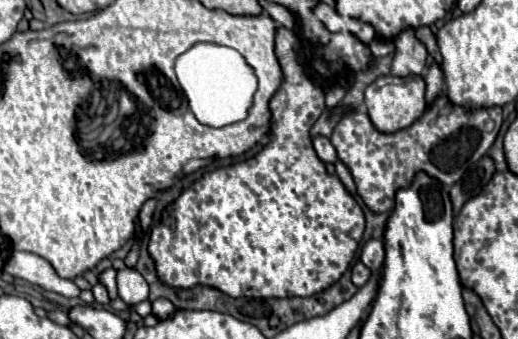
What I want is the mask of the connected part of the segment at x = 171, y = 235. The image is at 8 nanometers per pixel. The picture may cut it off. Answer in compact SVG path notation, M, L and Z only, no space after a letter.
M285 27L277 29L277 55L285 73L283 85L281 89L275 93L273 101L271 101L271 111L273 111L273 119L271 119L271 135L273 139L263 147L263 151L259 151L255 157L217 169L213 173L205 173L199 181L195 181L189 189L185 189L181 193L181 197L165 209L163 219L159 225L155 225L151 229L151 239L149 239L149 253L157 263L157 275L163 283L171 285L171 287L195 287L195 285L209 285L215 287L231 297L311 297L315 293L325 291L327 287L331 287L349 267L359 241L363 237L363 229L365 229L365 217L361 207L355 203L355 199L345 191L343 183L339 181L337 175L329 175L325 169L325 163L317 157L313 145L311 145L311 137L309 137L309 127L315 123L315 119L319 119L319 115L325 111L325 99L323 99L323 91L319 87L315 87L303 73L303 69L297 65L295 61L295 51L293 51L293 43L297 43L297 37L293 37L291 31L287 31Z

